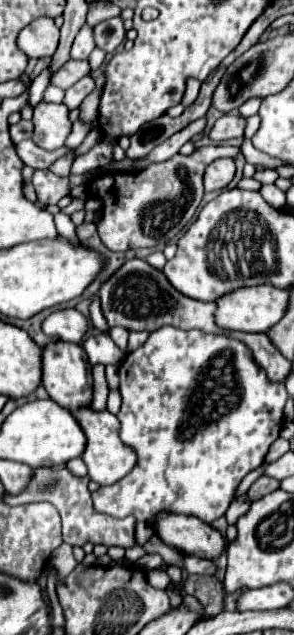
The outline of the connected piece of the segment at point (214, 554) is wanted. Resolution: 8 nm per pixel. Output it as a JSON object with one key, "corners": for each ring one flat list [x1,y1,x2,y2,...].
{"corners":[[162,513,154,527,164,543,182,551,184,555,214,561,226,551,228,541,222,537,222,533,196,517]]}

